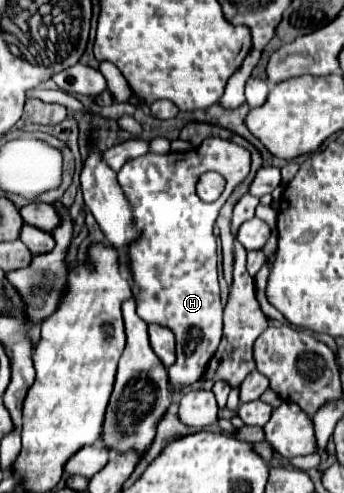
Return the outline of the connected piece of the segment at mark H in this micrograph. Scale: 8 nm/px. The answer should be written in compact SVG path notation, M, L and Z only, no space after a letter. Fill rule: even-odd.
M206 138L200 144L200 148L192 152L146 154L146 156L128 160L118 172L118 182L132 206L134 222L138 222L142 228L142 234L128 248L130 274L136 288L136 314L146 324L162 324L170 328L176 336L176 362L174 366L168 368L172 396L176 396L178 386L194 384L202 376L202 370L206 370L222 338L224 306L220 302L220 288L218 288L217 238L212 234L212 228L218 212L230 196L230 190L234 190L234 186L238 186L248 172L250 172L250 152L222 138ZM210 170L222 174L226 180L224 192L212 204L202 202L194 192L198 178Z

